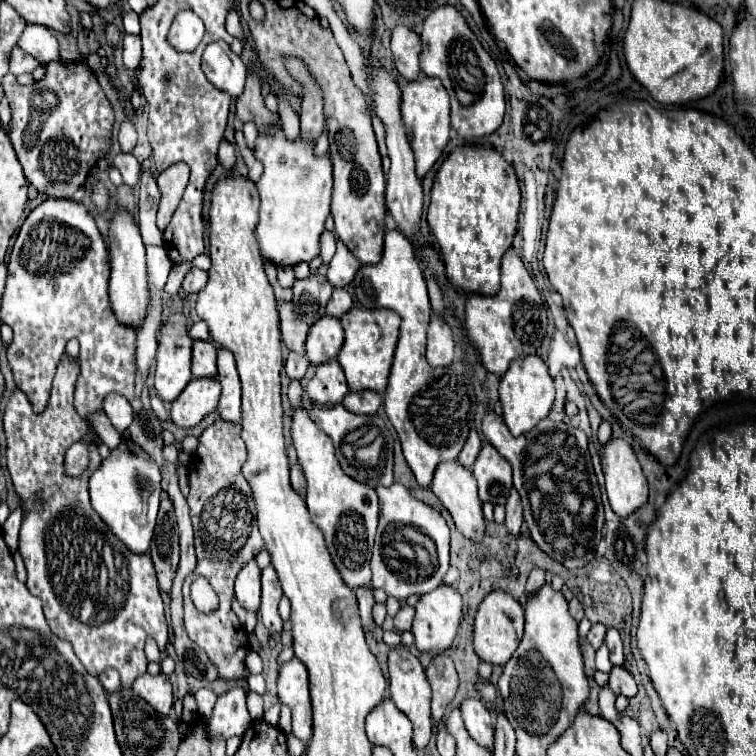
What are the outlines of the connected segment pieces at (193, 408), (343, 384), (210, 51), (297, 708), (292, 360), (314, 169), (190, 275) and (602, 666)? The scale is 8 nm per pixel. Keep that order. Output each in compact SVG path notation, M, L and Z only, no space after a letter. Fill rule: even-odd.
M219 378L191 380L171 406L171 420L181 428L197 426L209 412L217 408L221 396Z
M331 360L327 364L317 366L307 384L307 392L317 408L331 408L343 402L349 388L339 362Z
M213 42L203 52L203 72L211 84L237 98L243 92L247 68L227 42Z
M293 658L287 662L277 680L277 696L281 704L287 704L293 714L293 734L301 742L311 740L311 698L309 698L309 676L301 660Z
M289 352L289 356L287 356L287 362L285 362L285 372L287 372L287 376L293 380L305 380L305 376L307 376L307 370L309 370L309 360L305 358L305 356L301 356L301 354L295 354L295 352Z
M277 130L275 136L259 134L255 158L263 164L263 174L255 182L261 198L259 224L255 228L259 252L277 266L311 262L319 254L319 236L325 230L325 220L329 216L333 188L329 154L315 158L311 144L305 144L301 138L289 142L283 132Z
M191 268L183 280L183 290L185 294L197 294L203 286L207 284L207 272L205 270L197 270L197 268Z
M605 644L597 650L595 664L597 664L597 670L599 670L599 672L609 672L609 670L613 668L613 664L611 664L611 660L609 660L609 650L607 650Z

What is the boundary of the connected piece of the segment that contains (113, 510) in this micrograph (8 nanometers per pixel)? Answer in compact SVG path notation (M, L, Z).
M123 440L117 450L113 450L111 458L103 460L103 464L93 472L89 480L89 494L93 510L103 518L109 530L133 552L147 554L157 510L159 510L159 492L161 492L161 472L157 464L147 458L147 452L133 444L131 440Z

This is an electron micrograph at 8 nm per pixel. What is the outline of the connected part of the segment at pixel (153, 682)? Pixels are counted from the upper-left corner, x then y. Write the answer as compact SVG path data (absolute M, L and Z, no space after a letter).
M163 674L139 676L133 684L133 692L139 698L143 698L149 706L153 706L157 712L161 712L165 716L169 714L171 704L173 704L173 688L171 688L171 682Z

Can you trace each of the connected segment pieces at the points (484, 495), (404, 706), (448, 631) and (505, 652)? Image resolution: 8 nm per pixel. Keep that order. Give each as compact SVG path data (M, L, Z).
M489 442L483 444L483 448L475 460L473 476L477 480L481 502L505 504L505 500L513 488L511 464L507 464L507 460Z
M397 646L389 654L389 692L393 704L411 720L413 724L413 744L415 748L425 748L431 738L433 722L431 722L431 712L429 712L429 682L425 678L425 670L417 656L413 656L407 648Z
M439 584L435 592L423 594L415 604L415 646L421 652L449 648L457 634L461 614L461 594L453 586Z
M493 590L487 594L487 598L479 604L473 624L473 646L477 656L483 662L489 662L493 666L505 666L511 656L515 654L519 642L523 636L523 608L521 604L503 590Z

